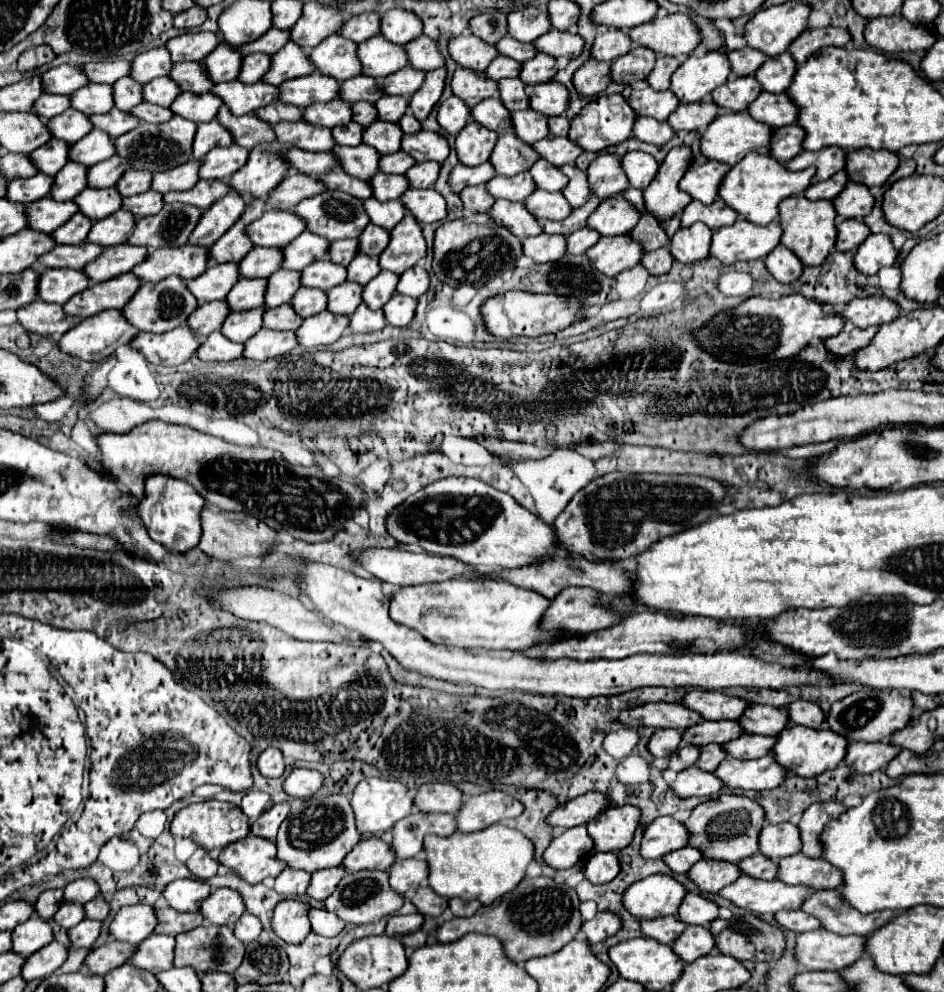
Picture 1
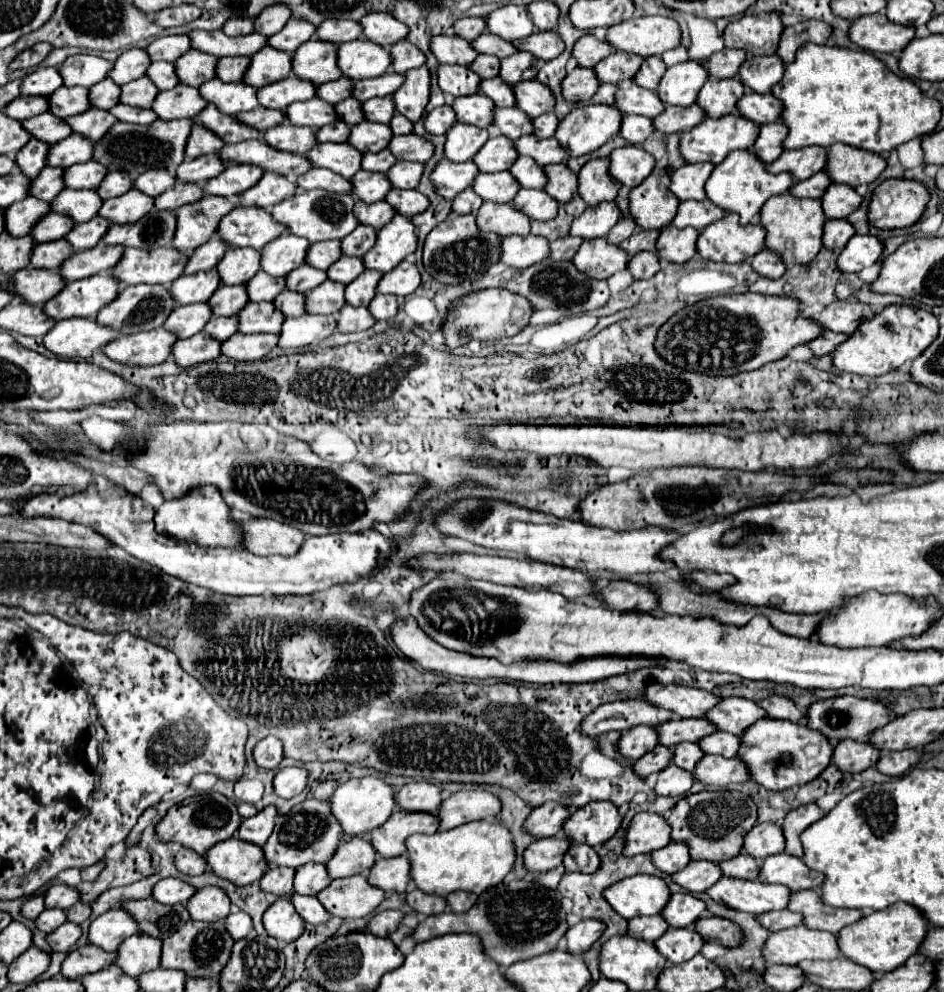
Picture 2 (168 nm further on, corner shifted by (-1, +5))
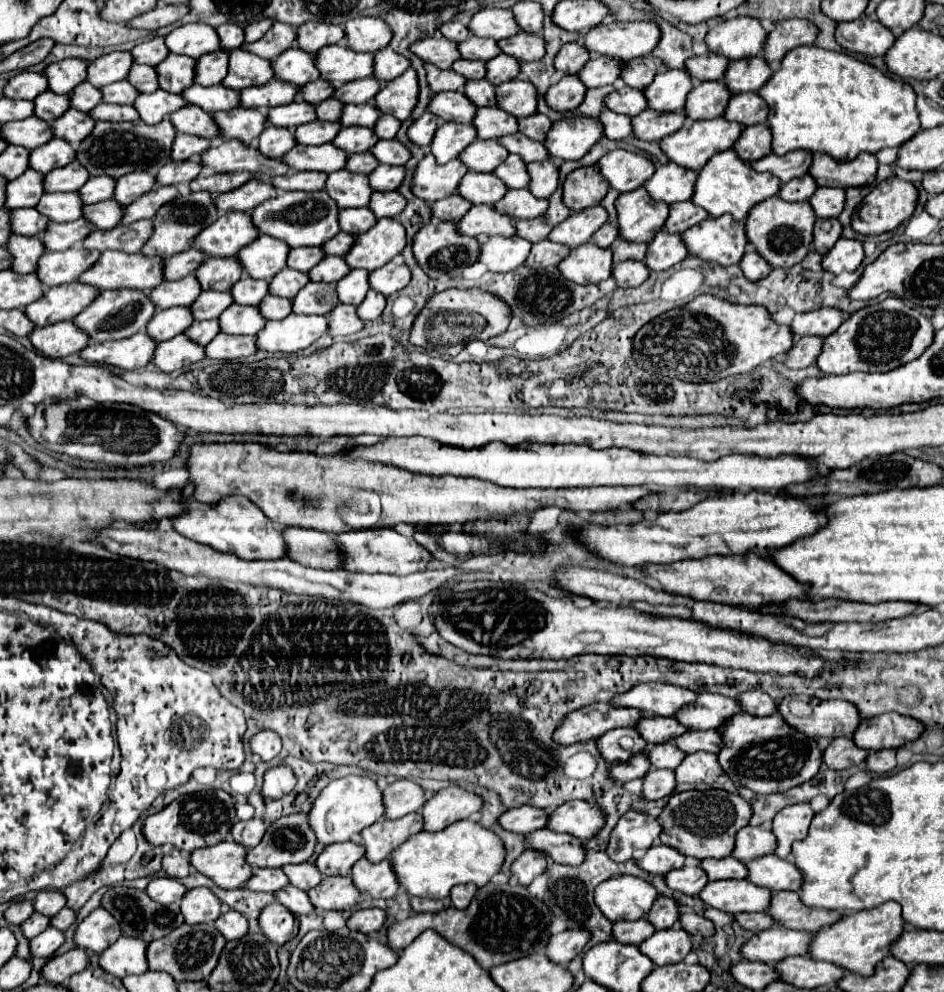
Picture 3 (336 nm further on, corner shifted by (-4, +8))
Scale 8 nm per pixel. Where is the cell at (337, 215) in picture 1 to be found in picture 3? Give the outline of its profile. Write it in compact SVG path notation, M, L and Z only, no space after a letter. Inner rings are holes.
M286 191L268 199L252 209L252 225L274 239L284 241L288 247L318 247L326 239L332 239L338 233L338 207L324 191Z

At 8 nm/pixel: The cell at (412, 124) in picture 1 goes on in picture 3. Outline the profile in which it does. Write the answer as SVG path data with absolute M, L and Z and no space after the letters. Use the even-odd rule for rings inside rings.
M380 115L378 123L374 125L372 131L374 131L374 135L378 139L394 139L398 129L400 129L400 121L398 119L394 119L392 115Z

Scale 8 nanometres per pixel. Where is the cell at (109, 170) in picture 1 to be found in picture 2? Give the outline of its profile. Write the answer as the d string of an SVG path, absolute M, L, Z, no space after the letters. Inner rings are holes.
M91 160L91 162L85 162L85 164L79 164L79 166L71 166L65 170L65 182L67 182L67 188L97 188L103 178L107 176L107 166Z

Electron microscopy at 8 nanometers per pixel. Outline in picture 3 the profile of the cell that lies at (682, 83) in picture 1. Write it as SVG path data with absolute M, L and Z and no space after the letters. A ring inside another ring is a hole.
M684 69L660 71L656 73L654 81L644 89L648 109L660 113L680 113L690 89L692 81Z

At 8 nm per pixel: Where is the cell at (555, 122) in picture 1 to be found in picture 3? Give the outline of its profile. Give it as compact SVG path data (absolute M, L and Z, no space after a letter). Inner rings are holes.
M540 113L518 119L518 131L524 133L526 137L530 137L532 141L546 139L546 131L550 129L550 125L552 125L552 121Z

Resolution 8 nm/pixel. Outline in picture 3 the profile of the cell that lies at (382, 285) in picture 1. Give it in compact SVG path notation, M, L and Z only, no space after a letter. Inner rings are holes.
M350 269L338 283L336 283L336 293L340 303L350 303L358 305L366 297L370 285L368 285L368 271L356 271Z

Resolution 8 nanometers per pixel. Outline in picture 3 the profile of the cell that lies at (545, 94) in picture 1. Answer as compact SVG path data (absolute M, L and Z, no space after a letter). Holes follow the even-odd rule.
M512 79L496 87L496 101L498 107L514 117L530 117L536 113L538 95L536 87L530 81Z

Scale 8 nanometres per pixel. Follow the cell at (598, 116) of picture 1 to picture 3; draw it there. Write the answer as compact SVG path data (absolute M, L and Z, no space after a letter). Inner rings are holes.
M564 117L552 123L544 147L550 159L574 161L584 157L590 147L602 137L602 125L590 117Z

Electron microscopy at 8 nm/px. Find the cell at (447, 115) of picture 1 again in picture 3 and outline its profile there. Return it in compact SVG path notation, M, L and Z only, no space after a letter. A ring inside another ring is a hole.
M426 111L420 119L416 119L416 121L408 127L406 135L408 135L408 139L410 139L414 145L418 145L418 147L428 147L428 145L430 145L430 139L434 137L434 127L436 127L436 119L434 119L434 115L430 115L430 113Z

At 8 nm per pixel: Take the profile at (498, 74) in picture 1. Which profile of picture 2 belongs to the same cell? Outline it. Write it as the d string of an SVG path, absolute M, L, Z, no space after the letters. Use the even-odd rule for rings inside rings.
M479 54L479 58L475 58L475 62L469 68L475 70L477 74L481 74L481 78L495 78L495 76L499 76L501 60L495 56L489 56L489 54Z

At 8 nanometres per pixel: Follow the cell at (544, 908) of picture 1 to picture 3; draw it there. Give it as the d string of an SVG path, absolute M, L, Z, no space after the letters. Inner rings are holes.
M518 883L504 885L484 885L474 895L466 909L448 907L442 913L416 913L404 921L394 921L388 927L388 947L402 951L408 947L422 931L432 929L442 935L452 945L470 953L482 969L490 969L532 953L542 953L550 939L550 909L536 897L528 893L526 887Z

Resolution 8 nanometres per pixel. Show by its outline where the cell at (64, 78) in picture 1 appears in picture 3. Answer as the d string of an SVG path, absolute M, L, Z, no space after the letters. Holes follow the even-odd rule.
M22 71L8 79L4 87L4 97L8 99L36 99L40 93L46 91L46 77L42 73Z

